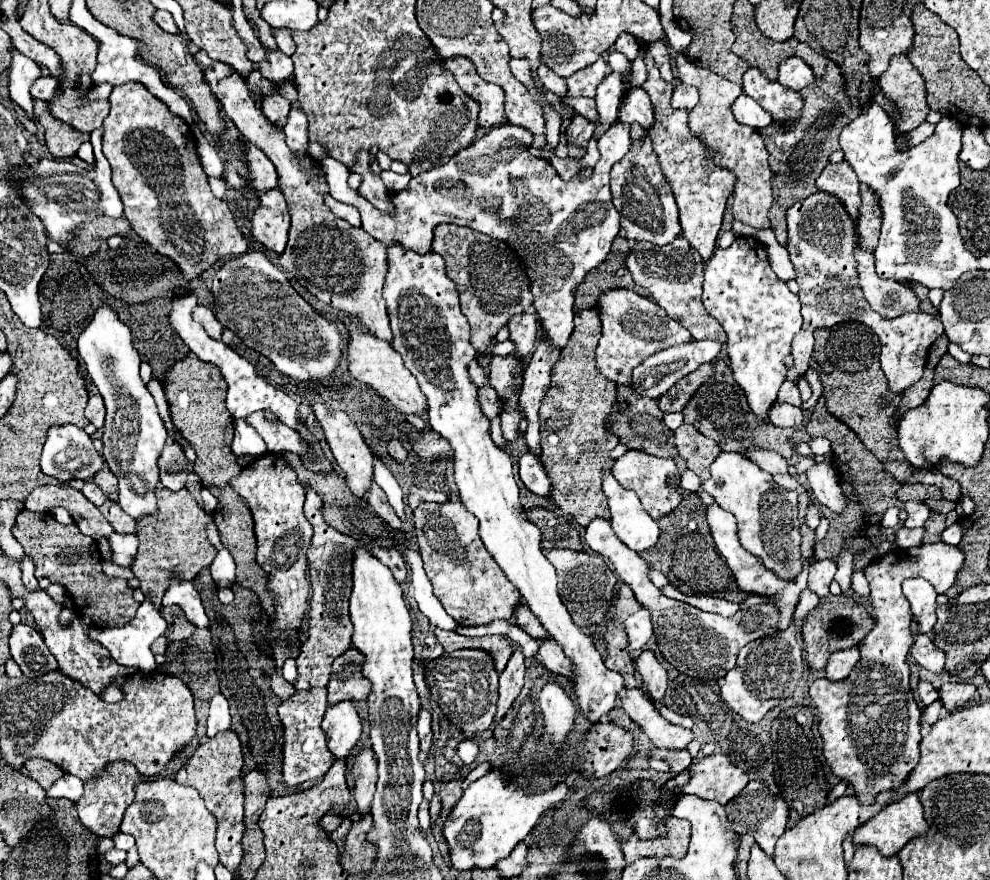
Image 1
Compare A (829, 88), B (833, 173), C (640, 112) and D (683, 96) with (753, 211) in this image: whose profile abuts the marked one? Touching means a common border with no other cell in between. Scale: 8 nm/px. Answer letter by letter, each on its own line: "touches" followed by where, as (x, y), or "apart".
A: touches (771, 177)
B: apart
C: apart
D: touches (694, 87)

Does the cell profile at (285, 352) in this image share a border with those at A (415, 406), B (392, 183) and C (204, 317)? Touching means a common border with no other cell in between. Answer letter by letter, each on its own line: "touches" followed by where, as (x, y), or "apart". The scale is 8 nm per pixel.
A: touches (347, 337)
B: apart
C: touches (216, 317)

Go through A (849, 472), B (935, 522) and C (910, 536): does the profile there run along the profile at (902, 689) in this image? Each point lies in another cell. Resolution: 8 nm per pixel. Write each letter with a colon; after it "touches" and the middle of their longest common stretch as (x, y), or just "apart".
A: touches (870, 562)
B: touches (931, 542)
C: touches (908, 548)

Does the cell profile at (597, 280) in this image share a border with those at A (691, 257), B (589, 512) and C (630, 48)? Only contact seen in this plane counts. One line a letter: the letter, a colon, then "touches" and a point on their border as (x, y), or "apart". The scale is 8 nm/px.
A: touches (631, 274)
B: touches (585, 309)
C: apart

